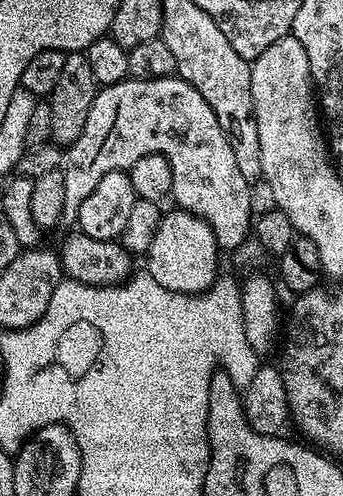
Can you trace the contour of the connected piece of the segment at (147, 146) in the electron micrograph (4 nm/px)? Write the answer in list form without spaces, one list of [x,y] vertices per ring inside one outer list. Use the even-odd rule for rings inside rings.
[[[175,75],[161,77],[151,81],[135,81],[127,79],[115,85],[104,85],[94,96],[92,111],[88,111],[88,123],[84,131],[80,131],[80,139],[68,146],[64,153],[64,211],[62,221],[77,222],[77,213],[84,199],[91,195],[96,183],[108,172],[117,169],[129,171],[136,159],[144,159],[144,155],[159,153],[168,159],[172,167],[172,191],[170,197],[177,208],[204,219],[208,227],[212,227],[212,235],[216,235],[219,250],[241,250],[247,244],[252,233],[252,218],[255,216],[254,201],[250,198],[251,182],[240,175],[236,158],[232,156],[232,147],[228,147],[228,139],[216,123],[216,115],[212,115],[212,107],[204,103],[204,95],[196,91],[187,81]]]

